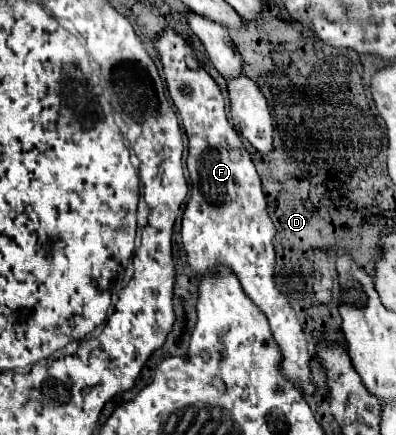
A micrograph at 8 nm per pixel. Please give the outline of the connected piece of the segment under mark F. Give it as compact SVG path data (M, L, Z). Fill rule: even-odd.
M172 28L162 30L154 38L154 50L162 62L168 92L182 118L184 132L188 136L186 166L192 180L192 194L188 198L182 216L182 244L188 256L188 264L200 280L200 274L214 272L216 266L230 266L240 278L244 292L254 298L260 310L266 314L272 334L280 344L284 362L282 370L302 392L312 394L310 382L310 354L302 326L286 302L284 294L274 284L274 224L266 212L266 200L262 194L260 176L244 148L238 132L226 118L224 98L214 78L204 70L194 48Z

